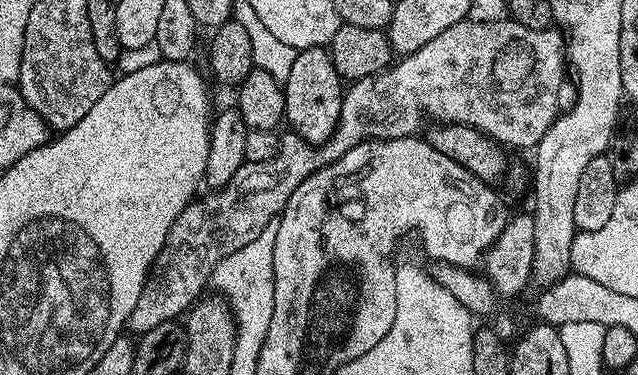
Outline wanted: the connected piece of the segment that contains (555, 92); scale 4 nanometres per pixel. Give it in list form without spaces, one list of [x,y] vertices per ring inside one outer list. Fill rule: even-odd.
[[[475,20],[453,23],[453,27],[441,31],[437,39],[425,43],[425,47],[415,53],[400,56],[394,64],[379,73],[350,82],[343,90],[337,127],[324,141],[312,143],[304,137],[298,137],[296,133],[284,132],[279,138],[279,149],[273,159],[261,163],[246,160],[223,189],[208,192],[208,197],[199,195],[191,200],[185,211],[177,215],[165,247],[161,247],[157,259],[151,264],[151,273],[141,291],[141,299],[137,299],[137,307],[133,307],[133,315],[129,315],[126,328],[132,329],[132,334],[142,335],[153,331],[153,327],[161,327],[161,323],[182,318],[204,296],[206,289],[203,288],[214,278],[217,263],[221,263],[225,255],[233,255],[233,251],[250,245],[270,221],[278,218],[285,203],[289,203],[289,195],[293,195],[293,191],[297,191],[297,187],[301,187],[309,175],[341,159],[345,151],[357,147],[363,141],[384,137],[414,137],[424,128],[423,117],[436,117],[434,120],[439,123],[472,125],[474,129],[480,129],[509,149],[534,150],[545,131],[553,127],[560,113],[575,104],[577,89],[569,80],[568,66],[555,65],[555,69],[547,69],[547,65],[543,65],[543,57],[537,56],[530,49],[523,36],[515,41],[503,42],[501,22]],[[463,89],[467,89],[467,113],[463,113]]]

